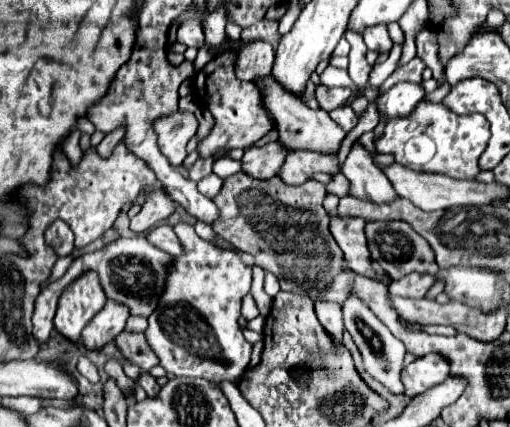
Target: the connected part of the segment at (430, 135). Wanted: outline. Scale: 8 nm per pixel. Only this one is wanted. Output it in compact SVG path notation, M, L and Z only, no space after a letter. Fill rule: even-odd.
M419 102L407 118L395 118L375 126L375 146L381 154L395 154L395 162L419 170L439 172L459 180L475 180L479 174L477 160L489 140L489 122L481 114L457 116L443 104Z

